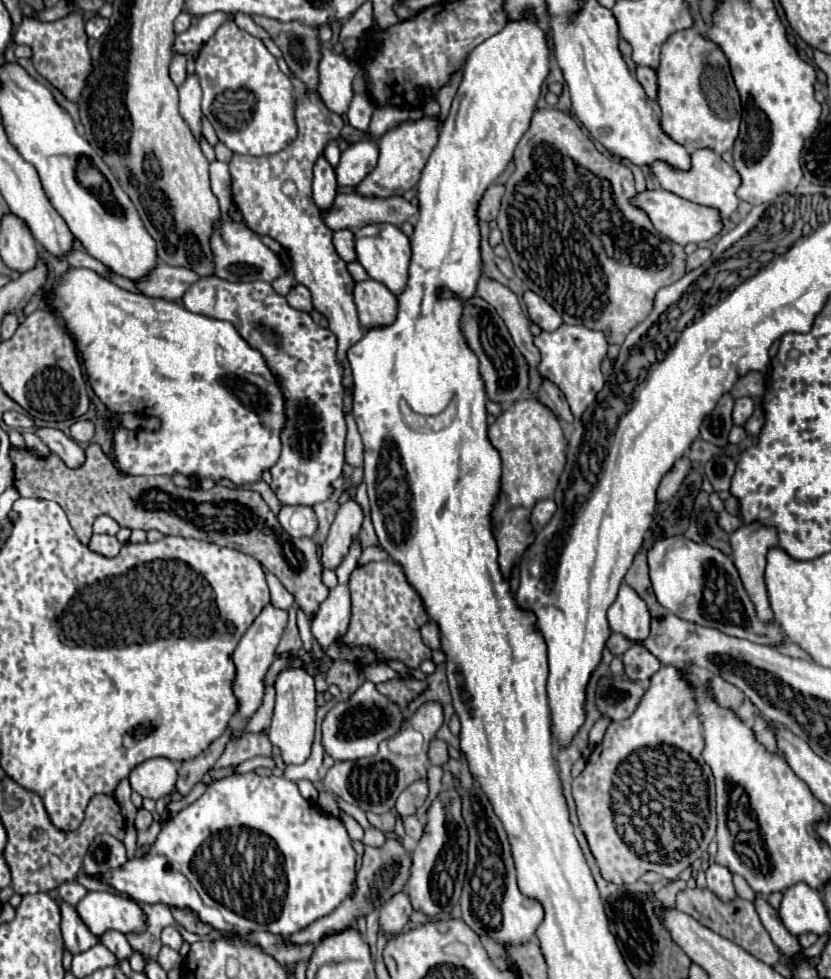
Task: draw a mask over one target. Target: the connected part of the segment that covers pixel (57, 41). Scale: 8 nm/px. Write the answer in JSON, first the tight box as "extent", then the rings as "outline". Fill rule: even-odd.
{"extent":[15,11,91,101],"outline":[[[77,11],[65,19],[43,23],[31,17],[23,17],[15,31],[15,45],[29,45],[33,49],[33,65],[53,87],[57,87],[69,101],[77,101],[87,75],[91,73],[91,55],[87,49],[87,35],[83,29],[83,15]]]}

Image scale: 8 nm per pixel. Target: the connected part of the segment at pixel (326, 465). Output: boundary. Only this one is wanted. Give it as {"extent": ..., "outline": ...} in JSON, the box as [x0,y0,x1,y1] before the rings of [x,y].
{"extent":[183,275,345,505],"outline":[[[215,275],[201,277],[191,289],[183,295],[183,305],[191,313],[207,315],[213,319],[225,319],[235,325],[239,335],[255,349],[263,353],[269,369],[277,375],[283,391],[285,391],[285,407],[287,407],[287,425],[281,433],[283,451],[279,463],[271,469],[273,481],[271,489],[279,497],[281,503],[287,505],[315,505],[333,493],[331,483],[341,475],[343,467],[343,445],[345,445],[345,419],[343,419],[343,371],[345,367],[337,361],[337,337],[329,329],[323,329],[313,323],[309,313],[293,309],[283,295],[279,295],[271,283],[267,281],[251,281],[251,283],[231,283],[223,281]]]}

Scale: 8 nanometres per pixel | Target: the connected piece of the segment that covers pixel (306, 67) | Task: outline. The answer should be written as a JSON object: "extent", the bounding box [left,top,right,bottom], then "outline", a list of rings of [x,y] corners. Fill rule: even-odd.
{"extent":[253,15,319,91],"outline":[[[253,15],[255,23],[271,33],[271,39],[283,51],[289,69],[297,75],[307,89],[317,91],[317,63],[319,63],[319,39],[317,29],[303,23],[281,23],[261,15]]]}

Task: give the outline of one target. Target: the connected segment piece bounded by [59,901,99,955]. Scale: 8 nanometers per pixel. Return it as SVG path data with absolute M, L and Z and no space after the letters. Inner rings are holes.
M59 903L61 907L61 931L63 931L63 941L65 947L71 955L79 955L85 953L87 949L91 949L93 945L97 945L97 937L91 935L91 931L85 927L85 923L79 919L77 911L73 905L67 903Z

